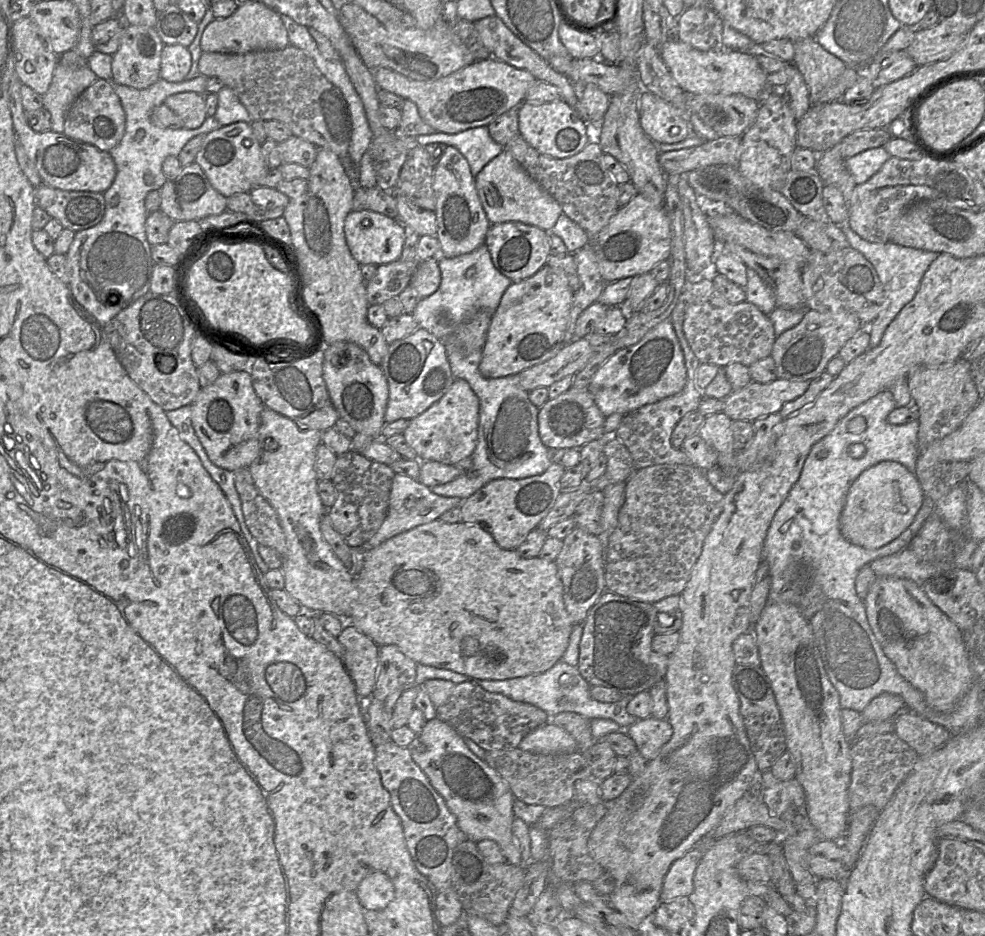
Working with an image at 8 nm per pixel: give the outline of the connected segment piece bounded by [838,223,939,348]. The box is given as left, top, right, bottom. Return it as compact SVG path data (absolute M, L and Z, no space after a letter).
M847 223L838 226L841 226L850 247L860 252L872 264L887 296L887 307L866 328L870 335L870 348L872 348L880 343L889 324L900 310L912 300L920 286L923 275L939 253L905 247L891 241L886 243L868 242L856 234Z

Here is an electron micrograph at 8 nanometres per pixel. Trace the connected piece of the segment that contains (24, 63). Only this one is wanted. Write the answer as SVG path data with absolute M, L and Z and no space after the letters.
M29 16L12 22L11 56L21 84L44 95L52 82L59 56L40 36L36 24Z

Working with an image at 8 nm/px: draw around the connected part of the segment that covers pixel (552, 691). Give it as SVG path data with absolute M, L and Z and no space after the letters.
M561 659L543 673L516 677L505 680L469 679L473 684L492 693L500 693L517 702L531 704L545 711L549 718L560 712L575 712L588 720L594 718L610 719L616 722L622 730L639 719L627 713L626 706L634 695L623 695L617 702L600 702L590 695L591 685L582 677L576 666L571 666Z

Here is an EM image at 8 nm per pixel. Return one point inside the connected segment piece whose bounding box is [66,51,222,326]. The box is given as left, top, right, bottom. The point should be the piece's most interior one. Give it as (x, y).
(110, 265)

